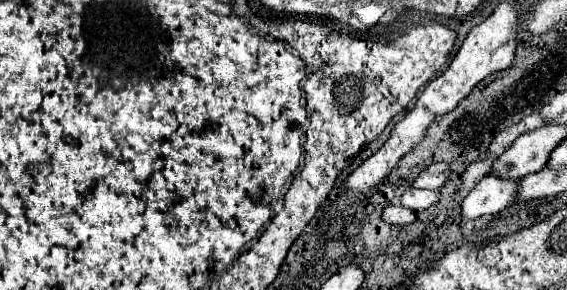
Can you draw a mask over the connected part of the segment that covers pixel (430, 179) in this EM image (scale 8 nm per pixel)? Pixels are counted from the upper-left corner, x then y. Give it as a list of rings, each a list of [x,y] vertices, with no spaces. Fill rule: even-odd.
[[[445,162],[439,164],[431,164],[415,182],[415,188],[429,188],[429,190],[439,190],[443,184],[449,182],[451,176],[451,168]]]

